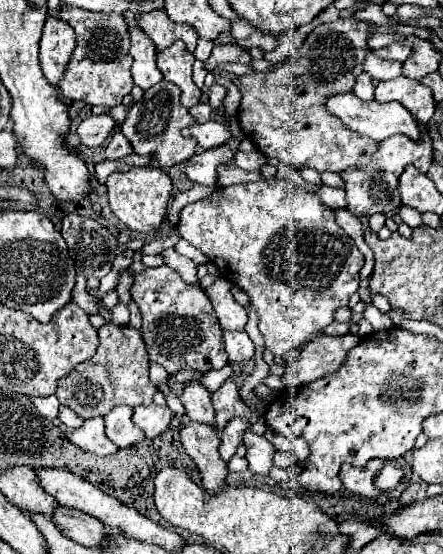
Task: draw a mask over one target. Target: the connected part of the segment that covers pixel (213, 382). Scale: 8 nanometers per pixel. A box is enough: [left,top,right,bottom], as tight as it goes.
[198,361,232,393]

